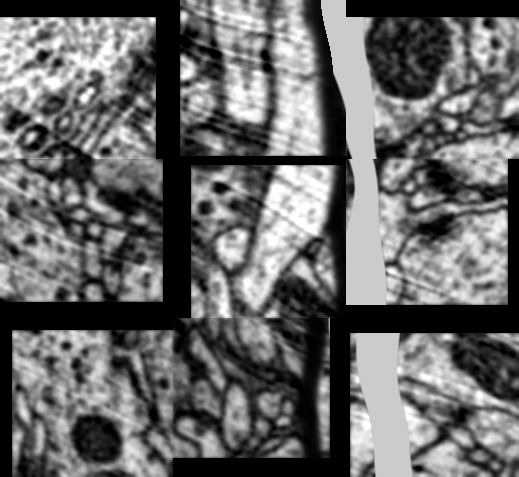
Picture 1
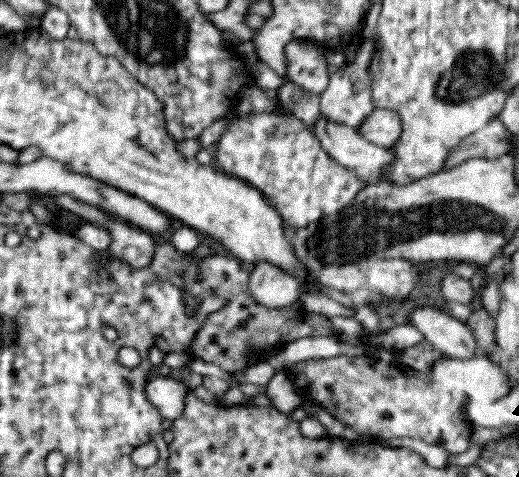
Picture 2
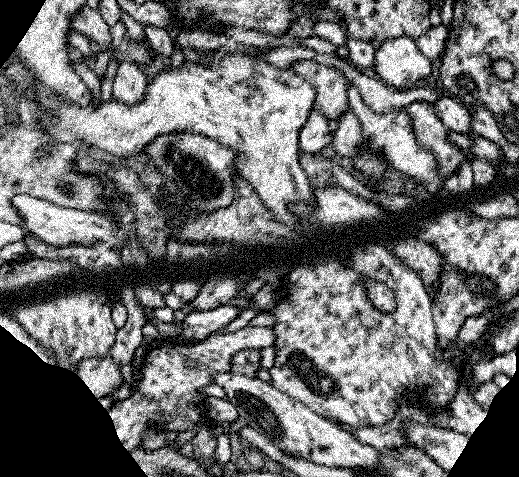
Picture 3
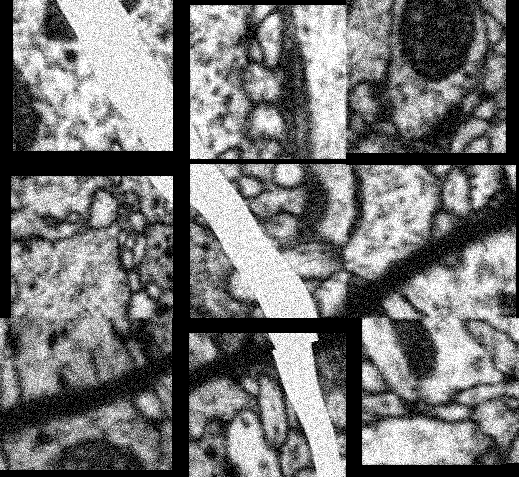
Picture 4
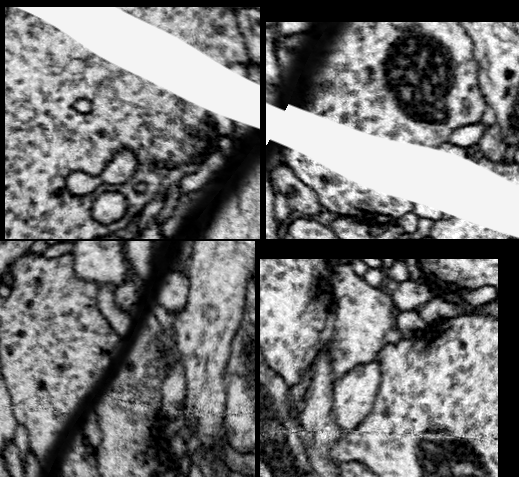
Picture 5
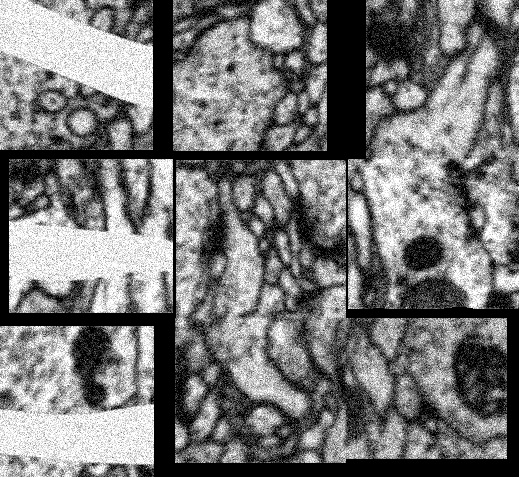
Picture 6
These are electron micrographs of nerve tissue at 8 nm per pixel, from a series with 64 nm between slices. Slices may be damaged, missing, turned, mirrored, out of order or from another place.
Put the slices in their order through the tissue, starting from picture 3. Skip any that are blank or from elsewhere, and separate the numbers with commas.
3, 6, 5, 1, 2, 4

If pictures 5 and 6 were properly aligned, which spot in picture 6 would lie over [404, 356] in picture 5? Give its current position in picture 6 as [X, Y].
[283, 317]

